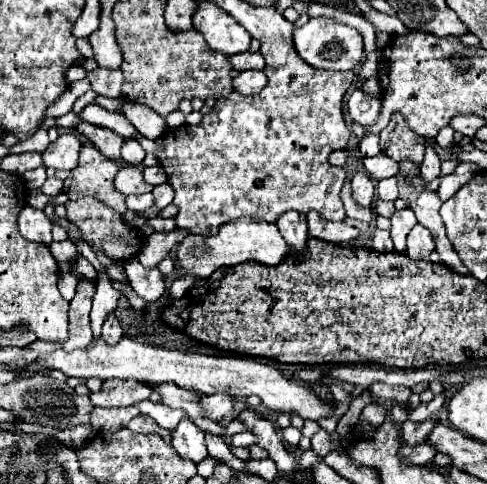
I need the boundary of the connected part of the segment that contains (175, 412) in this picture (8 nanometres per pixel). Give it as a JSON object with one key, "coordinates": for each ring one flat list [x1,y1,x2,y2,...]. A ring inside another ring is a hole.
{"coordinates":[[142,401,142,403,138,403,136,405,138,409,140,409,140,413,144,413,144,415,150,415,162,429,166,429,166,431,176,431,176,427,178,427,178,423,186,417,186,419,190,419,192,423,196,423,198,427,204,423,204,419,192,419,190,415,184,415,184,411,180,411,180,409,170,409,170,407,166,407,166,405,156,405,156,403,152,403,152,401]]}

